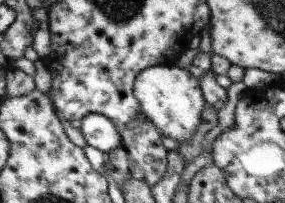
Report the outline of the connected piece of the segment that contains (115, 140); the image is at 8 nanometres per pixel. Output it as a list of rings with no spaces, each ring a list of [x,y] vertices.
[[[88,113],[79,123],[86,140],[88,140],[88,145],[107,154],[122,147],[120,127],[114,123],[110,116]]]

